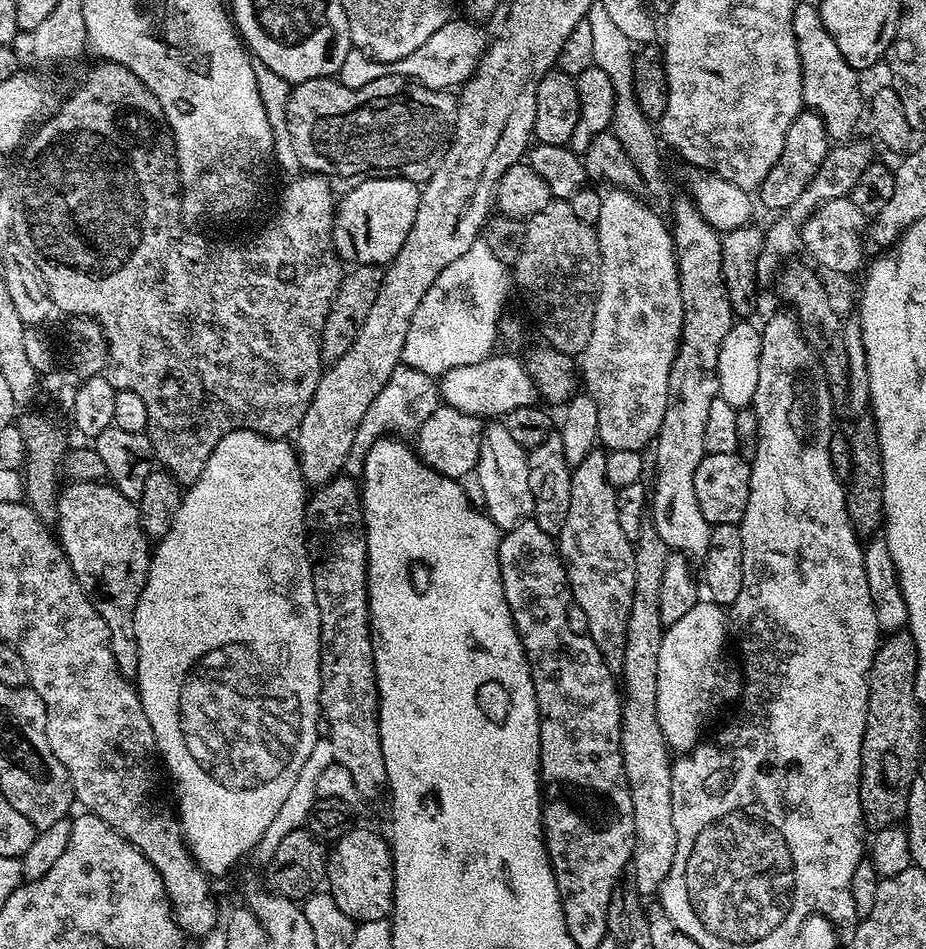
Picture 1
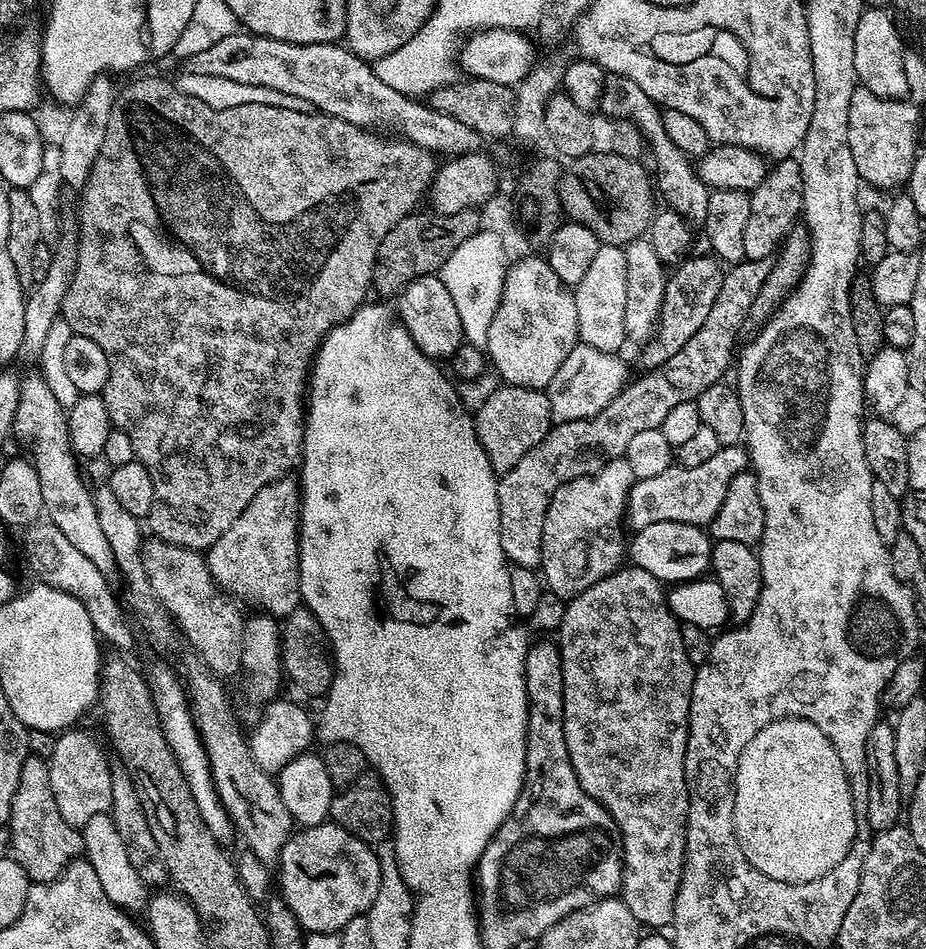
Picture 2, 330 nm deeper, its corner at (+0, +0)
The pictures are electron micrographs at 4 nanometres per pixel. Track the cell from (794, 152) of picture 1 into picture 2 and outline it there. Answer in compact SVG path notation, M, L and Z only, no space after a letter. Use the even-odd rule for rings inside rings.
M785 158L775 161L769 167L764 181L750 194L749 202L750 216L743 233L744 259L766 260L776 254L788 231L801 219L804 210L804 187L799 159Z

